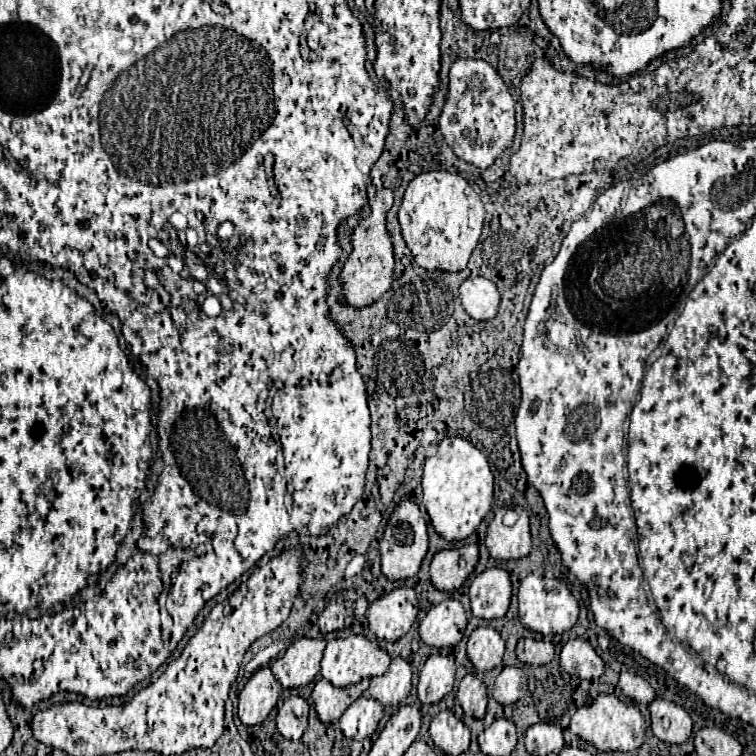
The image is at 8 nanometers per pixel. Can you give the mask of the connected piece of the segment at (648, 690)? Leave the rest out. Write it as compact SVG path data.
M624 670L620 674L620 688L634 702L646 702L646 704L650 704L654 700L654 696L656 696L654 688L642 676L632 674L628 670Z

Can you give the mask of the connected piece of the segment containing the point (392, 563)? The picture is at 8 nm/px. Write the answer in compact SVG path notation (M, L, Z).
M404 498L390 514L390 520L386 524L384 536L380 540L380 554L382 554L382 574L388 580L406 580L414 576L420 570L422 558L428 552L428 534L426 534L426 520L420 512L420 508Z

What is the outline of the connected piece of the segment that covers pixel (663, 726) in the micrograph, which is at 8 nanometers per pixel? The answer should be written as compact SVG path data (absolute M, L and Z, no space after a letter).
M656 698L650 704L650 716L652 716L652 732L662 742L682 744L692 734L690 714L670 700Z

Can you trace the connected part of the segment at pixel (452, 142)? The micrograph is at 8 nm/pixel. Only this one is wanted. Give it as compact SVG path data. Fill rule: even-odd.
M456 60L452 64L448 96L438 118L438 128L454 154L478 168L488 168L512 144L516 130L514 102L490 64L478 60Z

